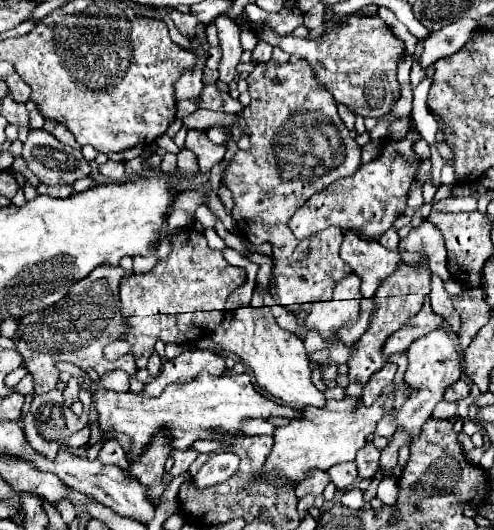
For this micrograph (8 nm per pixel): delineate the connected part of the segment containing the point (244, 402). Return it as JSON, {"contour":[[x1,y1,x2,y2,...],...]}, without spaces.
{"contour":[[59,363,59,371,67,371,71,377,81,379,81,383,87,387,95,409,99,409,99,429,102,432,125,433,131,437,133,447,131,453,127,455,129,461,135,461,153,433,159,427,167,427,173,435,173,447,175,449,187,449,199,439,223,439,227,435,237,435,241,433,241,423,245,419,269,419,269,417,301,417,299,409,291,409,285,405,279,405,267,397,263,397,251,383,251,377,247,373,237,373,237,375,221,375,213,377,209,373,201,373,195,381,187,385,169,385,159,397,143,397,139,393,117,393,111,389,95,389,91,391,91,379,89,375,71,365,71,363]]}

